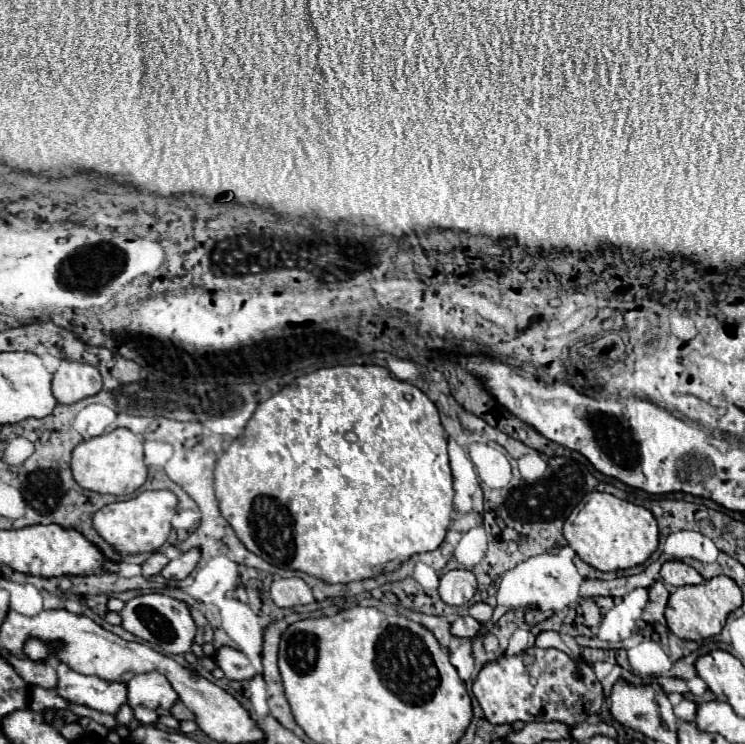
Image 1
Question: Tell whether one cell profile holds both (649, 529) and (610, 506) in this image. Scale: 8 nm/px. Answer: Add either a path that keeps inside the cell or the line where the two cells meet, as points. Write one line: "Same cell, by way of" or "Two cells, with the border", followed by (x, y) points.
Same cell, by way of (614, 520)

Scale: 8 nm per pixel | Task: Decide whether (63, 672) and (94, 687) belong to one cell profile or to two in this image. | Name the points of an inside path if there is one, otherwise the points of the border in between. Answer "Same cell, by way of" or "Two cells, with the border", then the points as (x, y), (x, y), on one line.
Same cell, by way of (67, 679), (95, 682)

